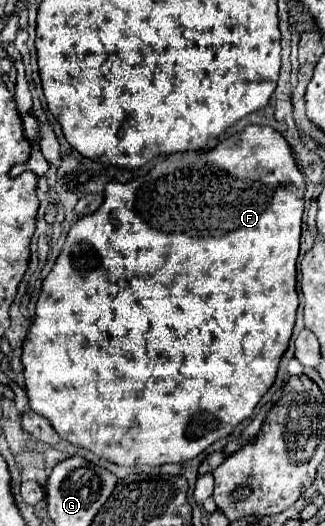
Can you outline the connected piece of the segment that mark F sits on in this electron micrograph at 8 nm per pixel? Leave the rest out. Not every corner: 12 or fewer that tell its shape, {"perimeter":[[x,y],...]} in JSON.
{"perimeter":[[247,126],[109,182],[23,344],[119,466],[249,418],[305,176]]}

